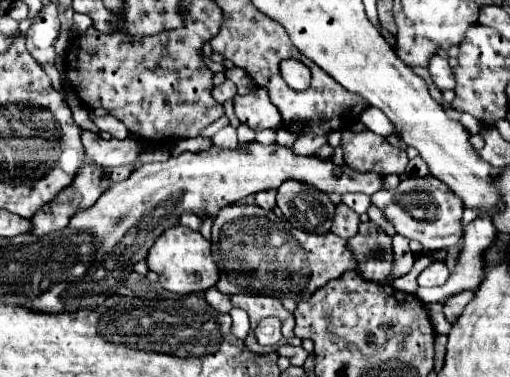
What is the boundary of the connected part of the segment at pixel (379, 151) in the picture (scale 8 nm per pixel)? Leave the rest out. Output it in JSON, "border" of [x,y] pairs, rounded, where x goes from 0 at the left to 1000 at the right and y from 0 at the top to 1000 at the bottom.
{"border":[[[673,345],[669,377],[675,390],[678,435],[718,456],[733,451],[741,462],[792,462],[800,440],[800,414],[792,398],[773,393],[725,345],[694,355]]]}

